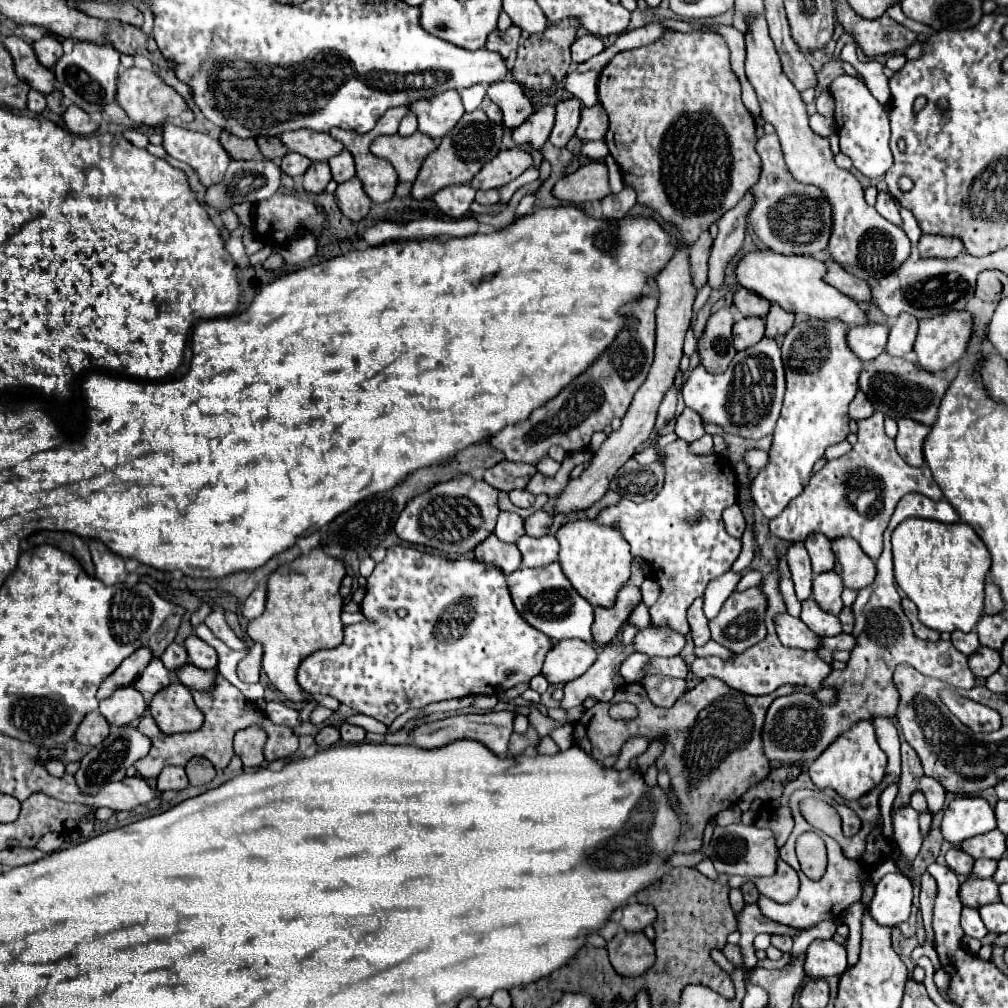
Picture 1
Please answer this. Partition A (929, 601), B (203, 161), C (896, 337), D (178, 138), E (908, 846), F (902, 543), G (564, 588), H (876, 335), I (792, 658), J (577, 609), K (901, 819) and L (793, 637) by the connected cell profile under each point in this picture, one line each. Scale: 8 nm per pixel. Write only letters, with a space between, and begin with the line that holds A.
A F
B D
C
E K
G J
H
I
L

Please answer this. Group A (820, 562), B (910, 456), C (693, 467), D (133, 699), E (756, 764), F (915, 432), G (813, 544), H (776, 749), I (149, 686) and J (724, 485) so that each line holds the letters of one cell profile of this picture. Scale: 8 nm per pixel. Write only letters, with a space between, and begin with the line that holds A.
A G
B F
C J
D
E
H
I

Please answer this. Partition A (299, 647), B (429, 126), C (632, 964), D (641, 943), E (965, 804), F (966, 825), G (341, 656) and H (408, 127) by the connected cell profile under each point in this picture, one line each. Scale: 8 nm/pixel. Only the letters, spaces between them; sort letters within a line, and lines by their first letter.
A
B
C D
E F
G
H

